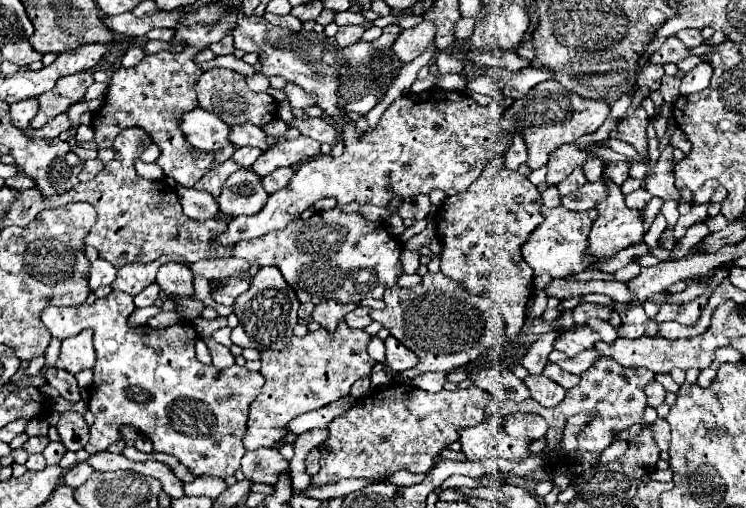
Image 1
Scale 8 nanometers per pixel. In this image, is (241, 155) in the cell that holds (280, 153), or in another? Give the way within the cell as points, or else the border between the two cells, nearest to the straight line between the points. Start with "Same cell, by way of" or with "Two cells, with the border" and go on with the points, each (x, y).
Two cells, with the border (251, 169), (251, 167), (254, 165), (254, 162), (256, 162), (256, 160), (262, 155), (262, 151)

